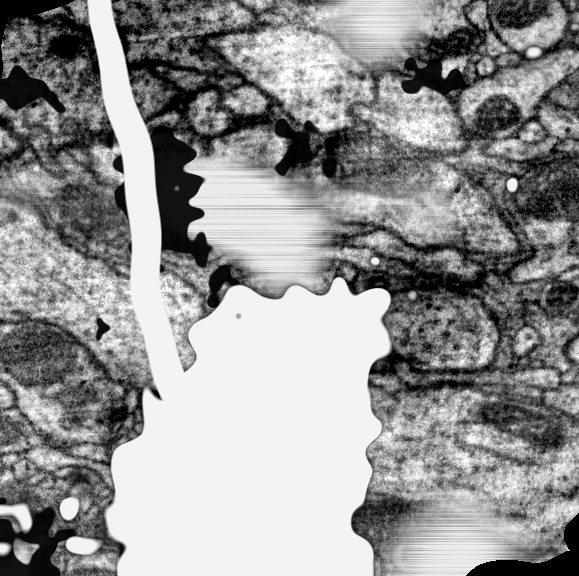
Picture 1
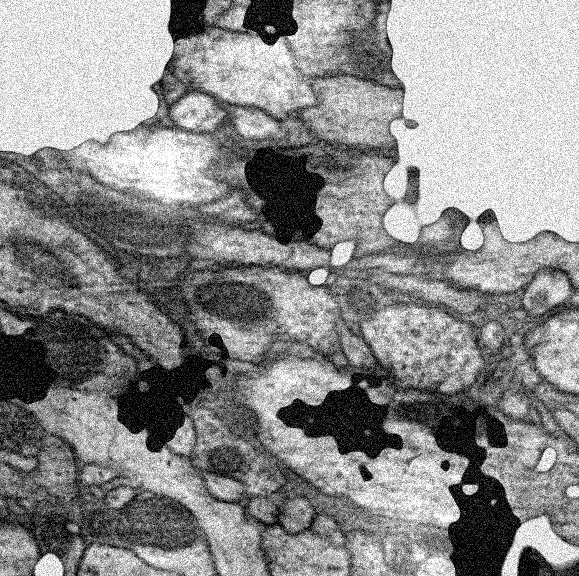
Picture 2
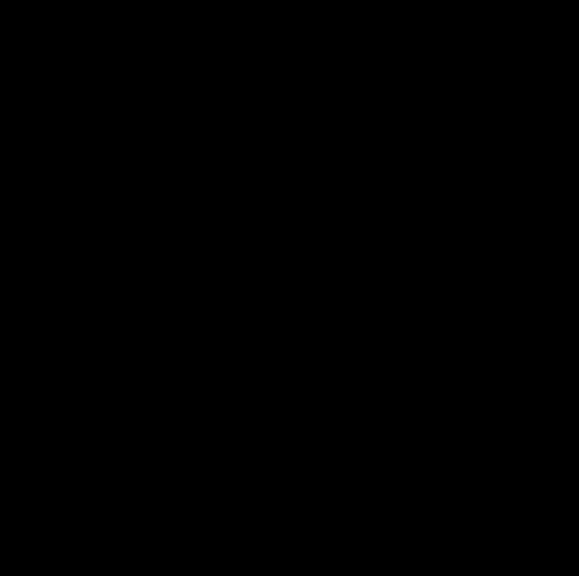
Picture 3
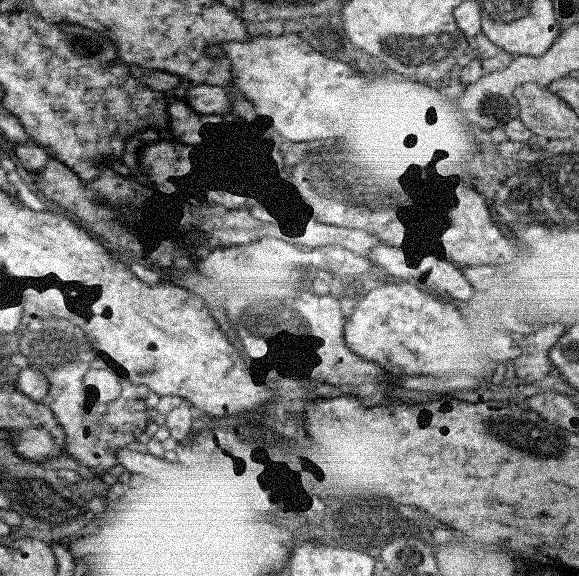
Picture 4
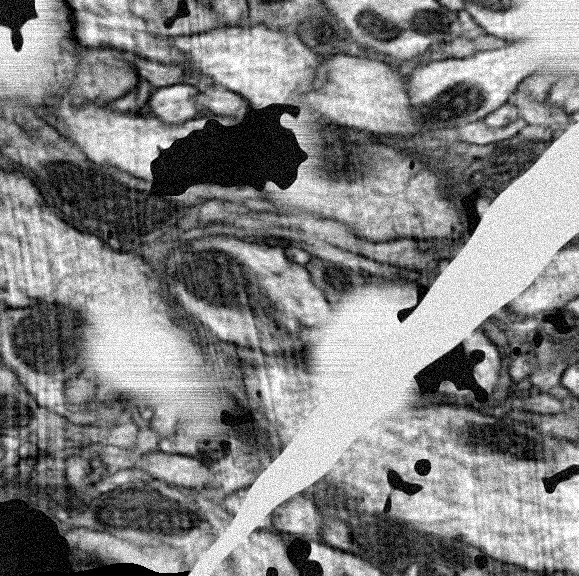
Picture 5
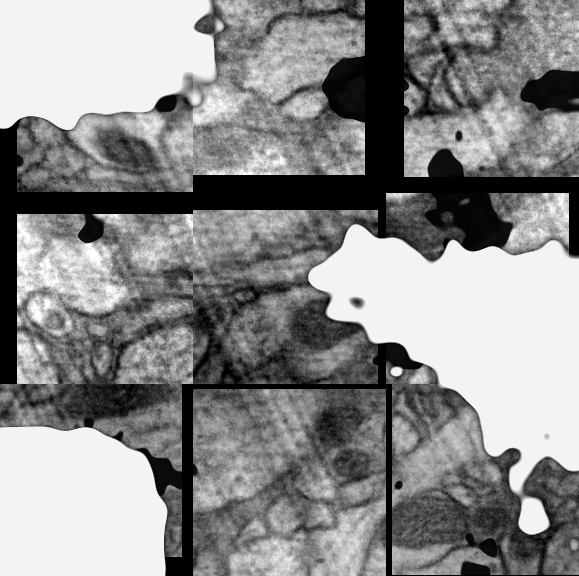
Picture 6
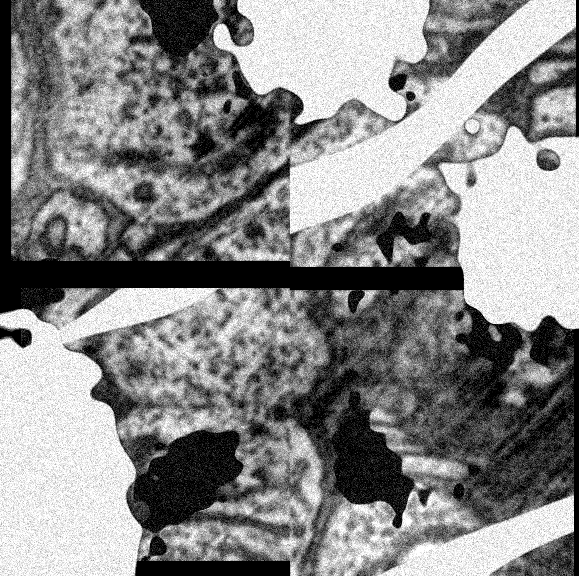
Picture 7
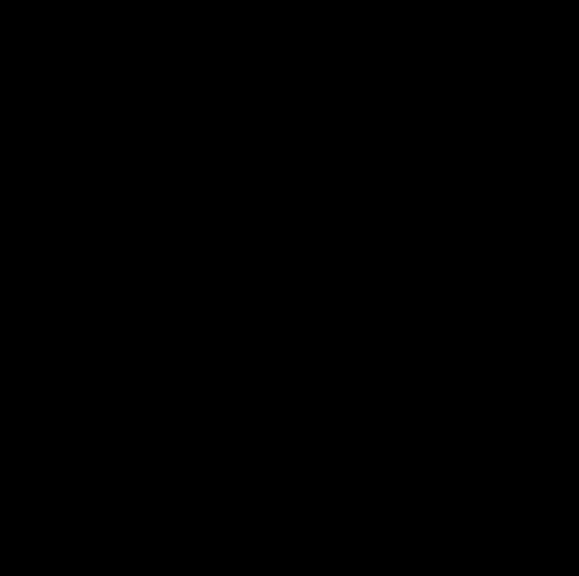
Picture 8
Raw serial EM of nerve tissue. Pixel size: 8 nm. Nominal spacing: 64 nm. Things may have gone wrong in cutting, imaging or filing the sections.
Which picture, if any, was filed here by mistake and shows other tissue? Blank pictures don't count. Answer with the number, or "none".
7

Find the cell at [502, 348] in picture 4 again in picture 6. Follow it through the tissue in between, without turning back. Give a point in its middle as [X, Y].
[100, 360]

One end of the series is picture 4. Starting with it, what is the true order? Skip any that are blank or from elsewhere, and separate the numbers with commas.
4, 1, 5, 6, 2

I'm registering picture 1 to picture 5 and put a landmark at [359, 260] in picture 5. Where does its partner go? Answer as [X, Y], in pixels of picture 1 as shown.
[401, 268]

